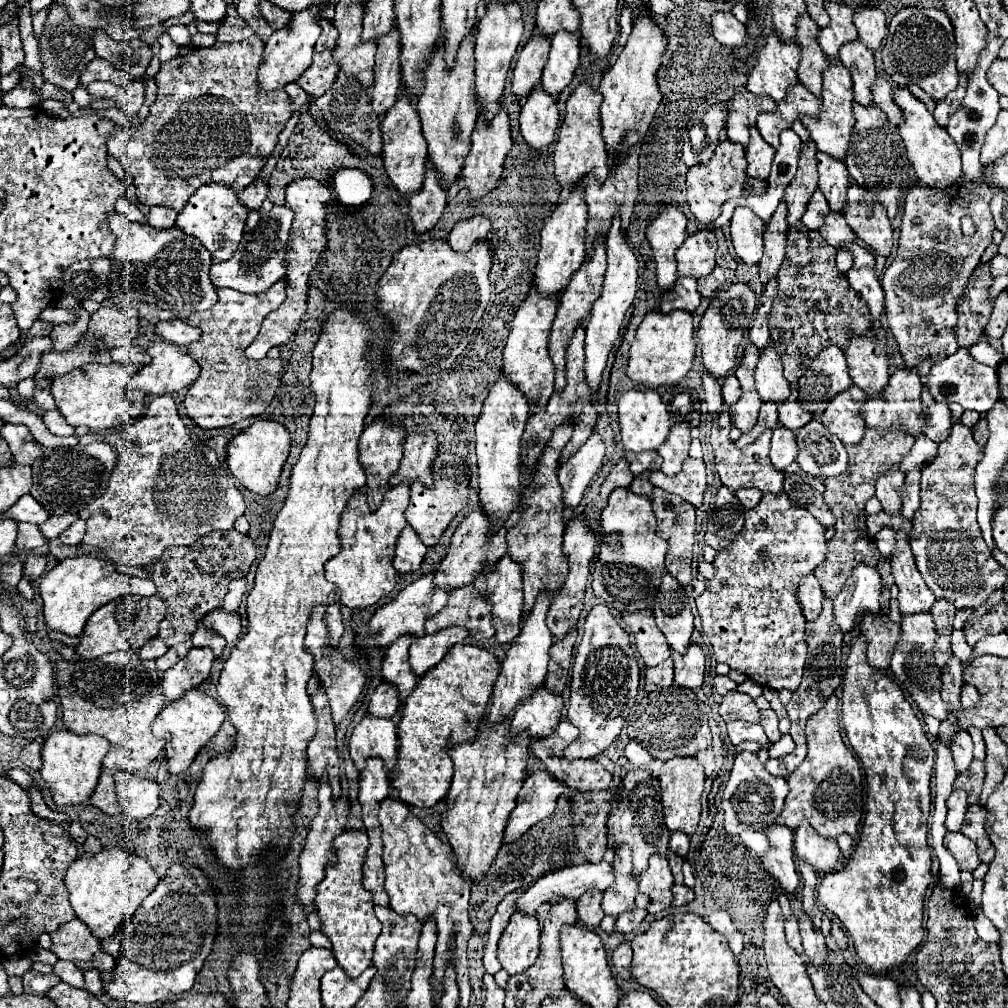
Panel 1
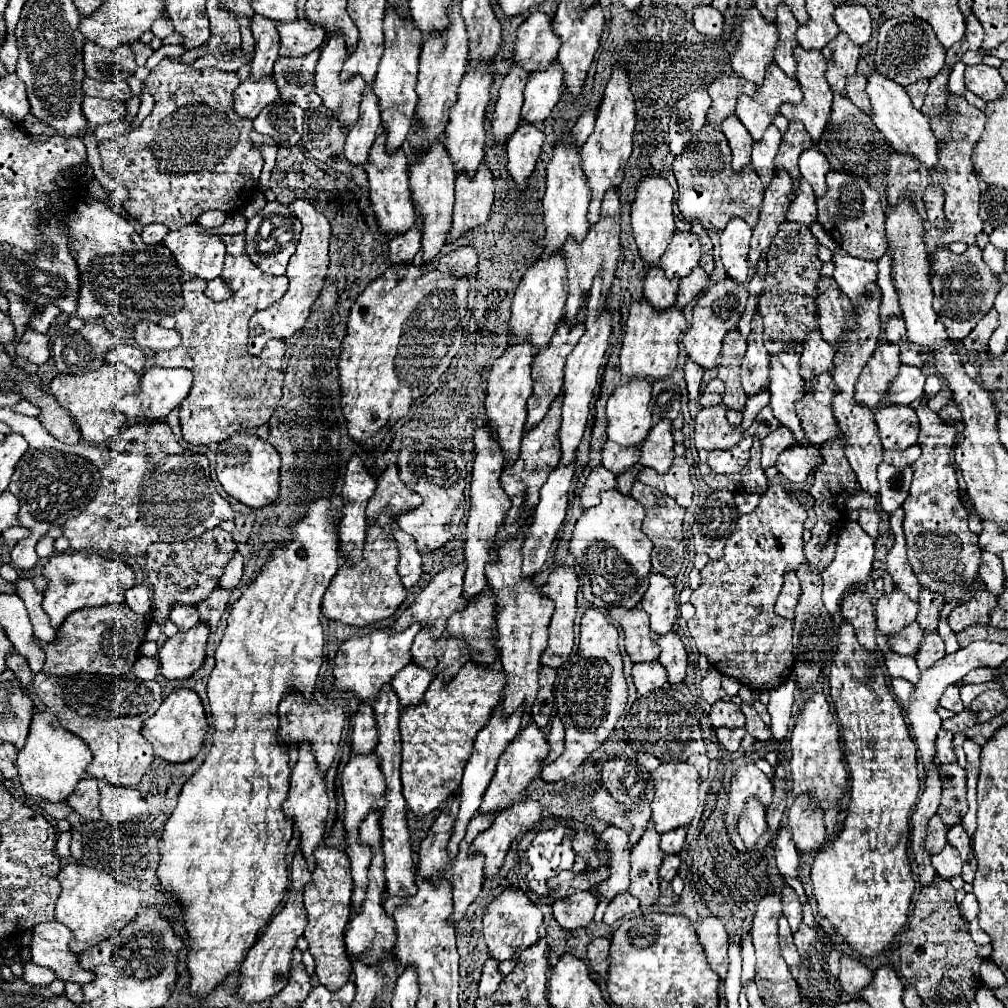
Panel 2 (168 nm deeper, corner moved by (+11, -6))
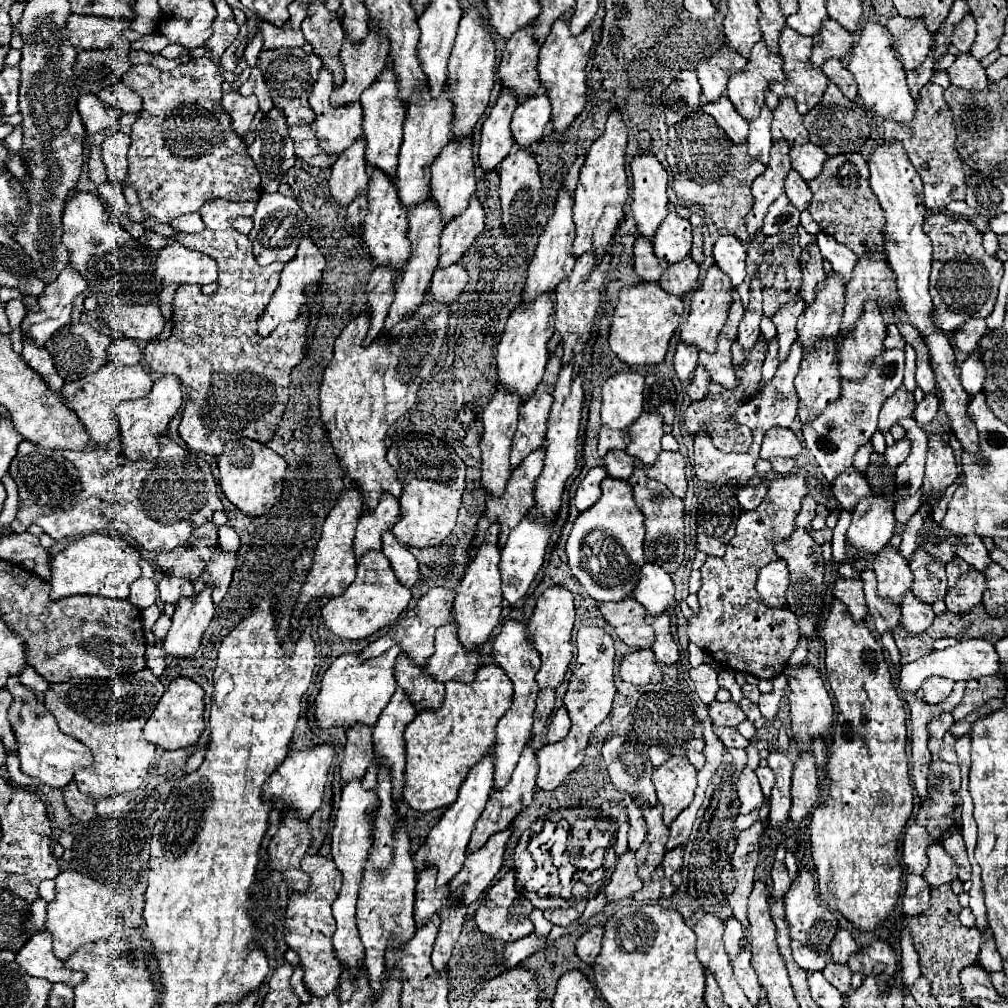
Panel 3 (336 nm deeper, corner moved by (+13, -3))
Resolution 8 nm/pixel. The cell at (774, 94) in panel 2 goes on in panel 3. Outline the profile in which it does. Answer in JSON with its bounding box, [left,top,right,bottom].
[727,41,785,121]

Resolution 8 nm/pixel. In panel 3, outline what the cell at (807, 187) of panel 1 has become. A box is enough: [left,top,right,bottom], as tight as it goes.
[773,99,809,147]

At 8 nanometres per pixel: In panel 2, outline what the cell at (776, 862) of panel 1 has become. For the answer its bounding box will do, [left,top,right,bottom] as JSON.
[737,798,767,860]

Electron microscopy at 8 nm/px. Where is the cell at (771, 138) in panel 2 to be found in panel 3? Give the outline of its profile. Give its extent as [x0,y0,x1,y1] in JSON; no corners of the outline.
[747,105,773,165]

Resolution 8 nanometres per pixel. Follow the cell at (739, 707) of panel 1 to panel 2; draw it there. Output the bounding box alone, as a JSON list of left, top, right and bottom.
[709,700,745,728]

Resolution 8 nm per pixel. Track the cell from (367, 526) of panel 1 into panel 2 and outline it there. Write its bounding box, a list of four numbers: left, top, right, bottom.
[321,514,407,628]

